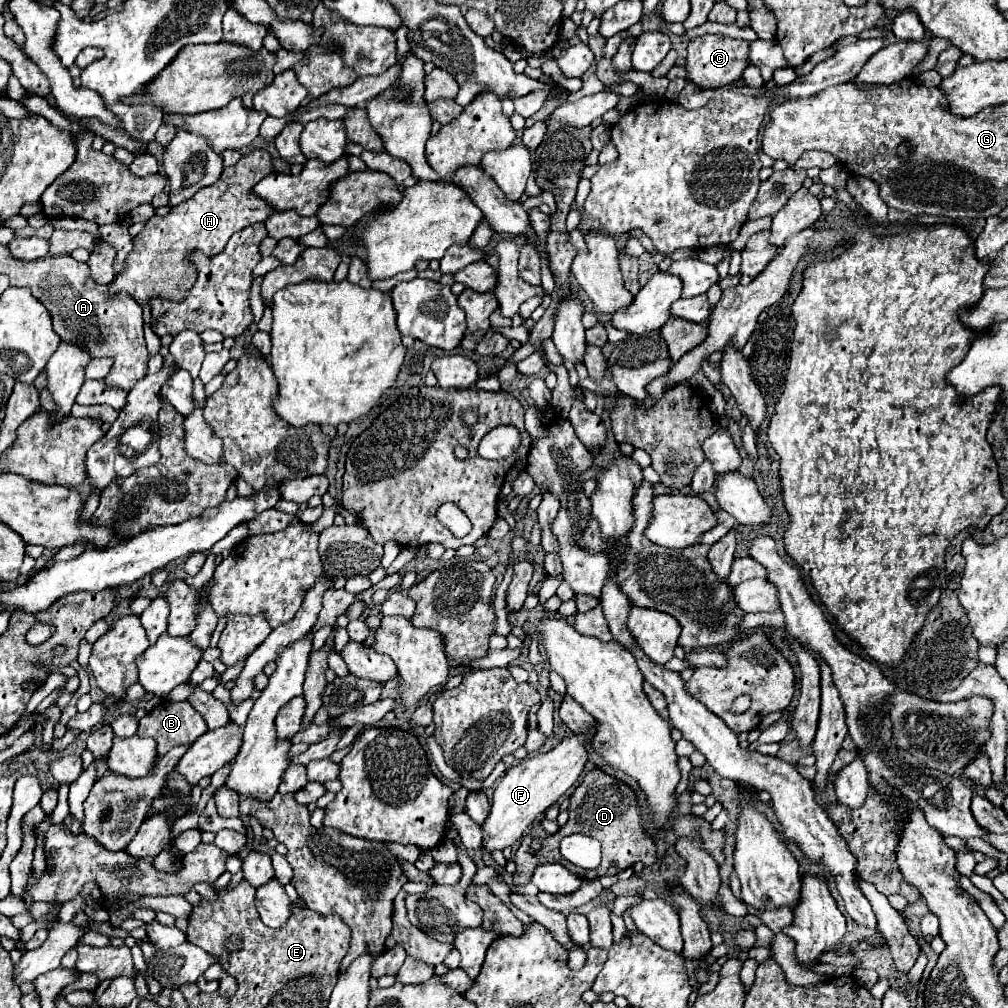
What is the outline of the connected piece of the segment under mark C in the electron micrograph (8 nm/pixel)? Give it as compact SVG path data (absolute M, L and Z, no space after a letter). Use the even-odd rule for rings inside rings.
M705 34L695 38L687 46L687 72L689 78L701 88L719 88L733 84L741 78L743 70L749 66L749 44L745 40L723 38L717 34Z

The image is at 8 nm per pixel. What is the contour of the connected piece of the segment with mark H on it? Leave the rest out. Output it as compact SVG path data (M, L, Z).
M255 150L253 154L243 156L235 166L225 168L213 186L201 188L201 192L187 202L173 206L167 216L153 216L133 238L133 252L125 262L125 270L109 284L109 296L127 292L139 306L149 306L153 298L181 302L197 282L197 268L189 258L191 254L203 252L207 258L221 254L235 232L241 232L255 222L265 222L273 212L265 200L249 196L249 188L269 172L273 172L269 154Z

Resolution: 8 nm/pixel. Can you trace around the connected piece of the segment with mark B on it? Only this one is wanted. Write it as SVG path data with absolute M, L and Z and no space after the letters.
M161 702L139 720L137 736L151 736L157 742L159 756L165 756L175 746L191 744L205 730L209 730L205 724L205 718L189 702Z

